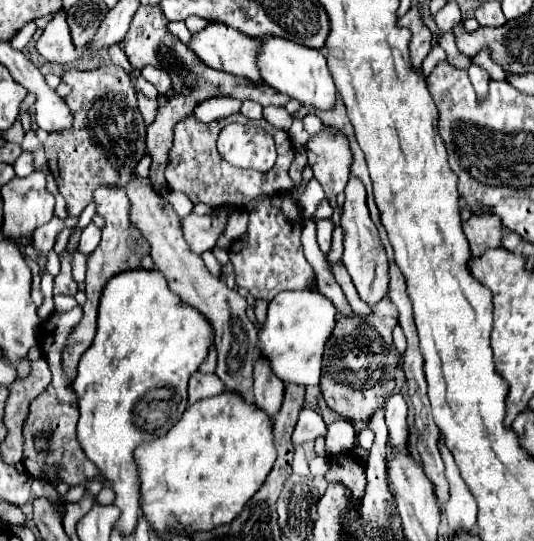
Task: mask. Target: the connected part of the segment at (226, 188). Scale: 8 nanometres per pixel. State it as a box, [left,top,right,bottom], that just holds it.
[165,113,295,209]

